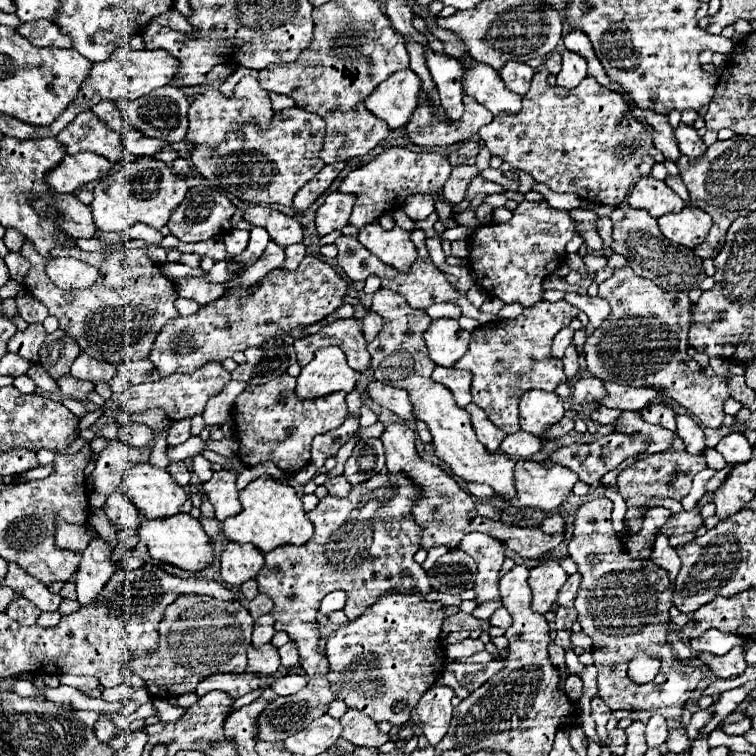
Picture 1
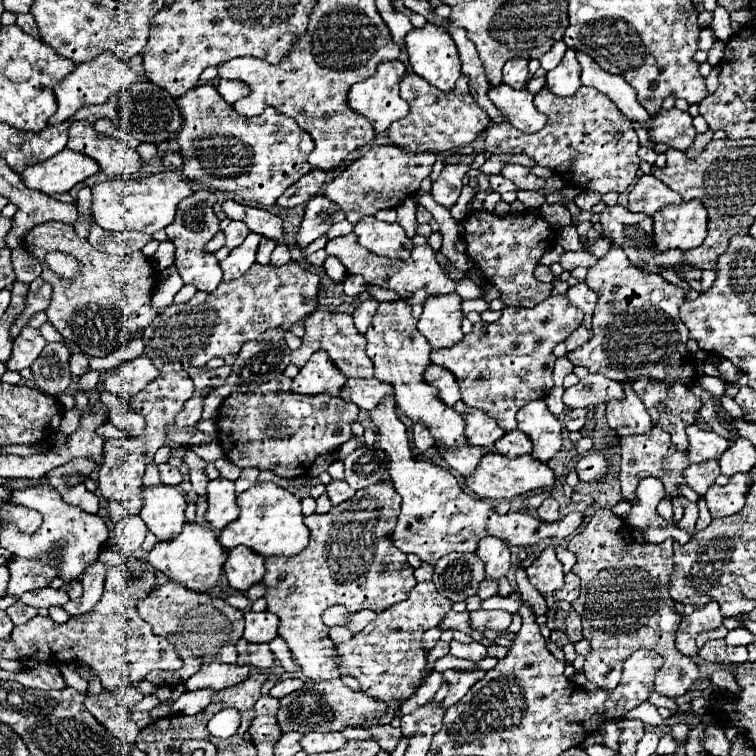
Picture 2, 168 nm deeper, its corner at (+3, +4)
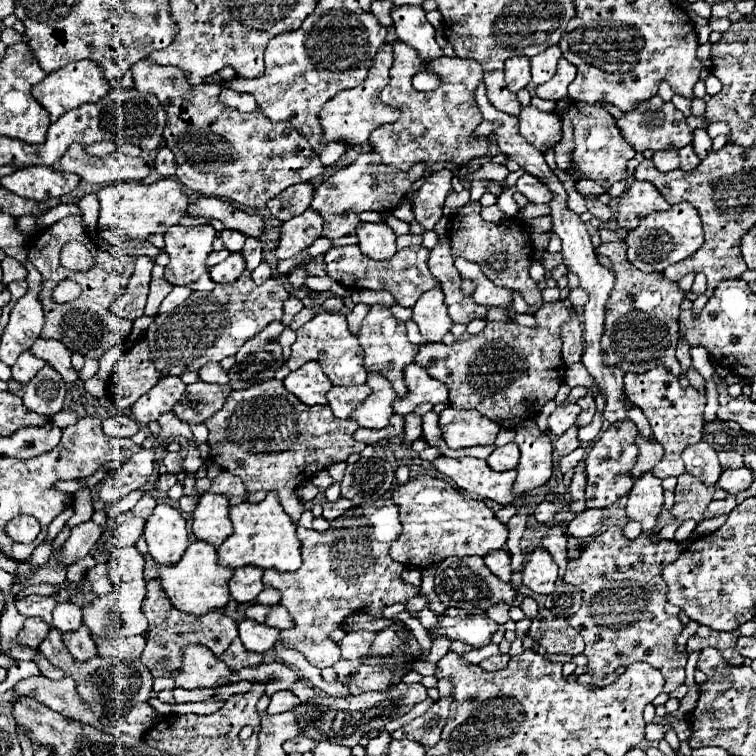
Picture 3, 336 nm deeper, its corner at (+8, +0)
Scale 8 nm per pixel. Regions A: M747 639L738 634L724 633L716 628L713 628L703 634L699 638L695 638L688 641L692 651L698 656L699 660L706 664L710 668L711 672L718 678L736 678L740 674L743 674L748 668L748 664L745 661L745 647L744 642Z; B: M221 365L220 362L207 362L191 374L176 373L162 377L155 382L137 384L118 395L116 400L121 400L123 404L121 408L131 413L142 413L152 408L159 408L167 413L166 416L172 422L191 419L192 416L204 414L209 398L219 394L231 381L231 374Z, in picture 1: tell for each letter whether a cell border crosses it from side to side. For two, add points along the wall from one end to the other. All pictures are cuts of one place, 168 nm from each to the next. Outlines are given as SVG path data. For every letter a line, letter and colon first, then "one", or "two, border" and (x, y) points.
A: two, border (743, 645), (736, 644), (722, 654), (710, 653), (708, 651), (700, 651), (696, 654)
B: one

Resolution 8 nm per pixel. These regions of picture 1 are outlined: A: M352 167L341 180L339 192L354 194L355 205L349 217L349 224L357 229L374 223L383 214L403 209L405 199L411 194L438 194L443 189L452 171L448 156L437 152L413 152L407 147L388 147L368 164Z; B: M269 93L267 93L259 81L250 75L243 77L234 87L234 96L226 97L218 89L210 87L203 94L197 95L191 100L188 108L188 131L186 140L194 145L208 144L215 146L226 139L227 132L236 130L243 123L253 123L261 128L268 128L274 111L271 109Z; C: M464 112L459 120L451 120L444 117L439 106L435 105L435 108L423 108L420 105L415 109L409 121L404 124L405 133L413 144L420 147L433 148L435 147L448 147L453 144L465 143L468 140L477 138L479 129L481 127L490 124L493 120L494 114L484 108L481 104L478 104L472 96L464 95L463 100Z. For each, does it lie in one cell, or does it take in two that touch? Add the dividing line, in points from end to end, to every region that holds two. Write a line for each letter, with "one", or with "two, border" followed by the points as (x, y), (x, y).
A: one
B: one
C: one

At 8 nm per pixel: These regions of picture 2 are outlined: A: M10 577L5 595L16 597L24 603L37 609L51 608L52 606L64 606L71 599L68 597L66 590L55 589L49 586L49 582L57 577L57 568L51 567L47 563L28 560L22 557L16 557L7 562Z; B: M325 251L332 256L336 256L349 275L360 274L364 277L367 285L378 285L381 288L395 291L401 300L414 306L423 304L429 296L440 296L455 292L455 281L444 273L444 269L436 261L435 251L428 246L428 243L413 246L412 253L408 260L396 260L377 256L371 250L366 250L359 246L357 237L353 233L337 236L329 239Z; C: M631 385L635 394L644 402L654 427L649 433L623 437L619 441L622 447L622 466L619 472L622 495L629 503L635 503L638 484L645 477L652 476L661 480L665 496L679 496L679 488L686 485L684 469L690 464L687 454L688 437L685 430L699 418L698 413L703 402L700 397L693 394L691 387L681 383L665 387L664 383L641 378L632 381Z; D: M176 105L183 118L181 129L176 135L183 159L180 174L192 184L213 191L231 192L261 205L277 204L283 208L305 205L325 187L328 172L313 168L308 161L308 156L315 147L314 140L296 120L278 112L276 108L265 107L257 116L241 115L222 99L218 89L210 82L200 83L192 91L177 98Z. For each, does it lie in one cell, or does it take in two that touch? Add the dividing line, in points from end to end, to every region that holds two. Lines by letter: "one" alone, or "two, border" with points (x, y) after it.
A: two, border (48, 586), (29, 589), (18, 598)
B: one
C: two, border (654, 427), (663, 429), (680, 450), (686, 451)
D: two, border (313, 169), (302, 175), (284, 191), (276, 200), (276, 203)

